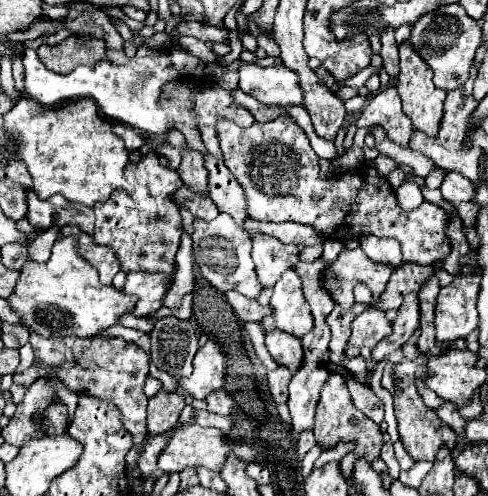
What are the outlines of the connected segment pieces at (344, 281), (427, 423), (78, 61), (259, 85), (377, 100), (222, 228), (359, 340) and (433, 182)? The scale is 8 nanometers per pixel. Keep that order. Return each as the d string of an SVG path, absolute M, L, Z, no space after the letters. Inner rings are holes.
M361 247L349 251L343 249L339 259L327 267L327 273L323 277L323 285L331 293L333 301L343 307L351 309L353 299L353 287L357 283L365 283L369 291L373 293L373 299L379 299L385 291L385 285L395 269L391 265L373 263Z
M419 329L411 335L411 339L403 345L403 361L395 365L395 381L393 381L393 403L395 403L395 417L397 417L397 431L403 441L403 447L415 461L435 461L435 455L441 445L455 445L457 435L449 425L445 425L433 409L429 409L421 395L417 393L417 379L427 379L429 369L427 369L427 357L417 349L417 335Z
M71 35L57 45L41 45L37 55L55 73L71 73L79 65L97 63L105 57L105 41L93 35Z
M243 63L239 67L239 87L267 107L305 107L303 89L295 71L287 69L283 63L275 67Z
M393 83L381 89L375 97L371 97L365 109L361 111L361 117L357 119L357 127L369 127L369 125L381 125L393 143L401 147L409 147L413 125L411 119L403 115L399 95Z
M221 213L209 223L195 219L193 229L193 257L201 269L201 275L221 293L235 289L245 297L257 299L263 291L263 285L257 279L255 263L251 259L251 235L239 225L235 225L235 221L227 213Z
M369 307L353 319L349 345L355 345L359 349L361 347L373 349L387 335L391 335L391 323L387 321L385 313L381 309Z
M435 165L435 169L425 177L425 185L429 189L439 189L441 183L443 183L443 179L445 179L445 175L447 175L447 169L441 169L441 167Z

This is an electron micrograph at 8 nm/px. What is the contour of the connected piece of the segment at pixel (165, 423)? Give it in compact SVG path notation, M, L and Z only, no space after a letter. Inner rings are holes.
M159 391L155 397L149 399L149 411L147 411L147 429L151 435L159 435L169 431L185 407L185 401L181 395Z

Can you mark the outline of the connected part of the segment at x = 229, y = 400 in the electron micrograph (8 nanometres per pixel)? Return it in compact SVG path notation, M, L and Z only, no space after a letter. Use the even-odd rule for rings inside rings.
M223 389L213 391L211 395L207 395L205 401L207 401L207 411L217 413L217 415L231 415L233 407L235 407L233 397L227 391L223 391Z

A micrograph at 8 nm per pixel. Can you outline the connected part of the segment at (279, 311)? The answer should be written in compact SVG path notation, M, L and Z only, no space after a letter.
M285 271L275 285L271 297L273 313L263 319L263 329L281 329L295 337L303 337L313 329L313 315L301 291L299 275L295 271Z

